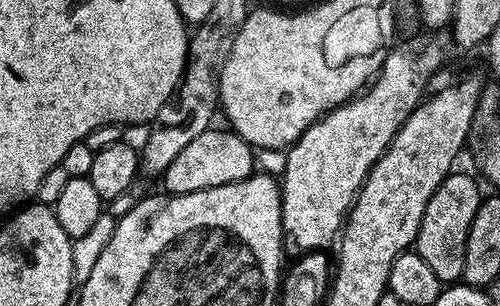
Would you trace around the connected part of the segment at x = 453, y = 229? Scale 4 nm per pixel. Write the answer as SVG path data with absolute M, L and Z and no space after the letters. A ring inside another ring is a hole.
M460 170L452 171L433 190L433 198L429 198L429 206L425 206L425 214L421 214L421 226L415 235L413 250L437 274L437 278L445 286L462 281L465 270L465 242L469 238L469 226L473 226L473 214L477 214L477 206L481 199L479 184L471 176Z

